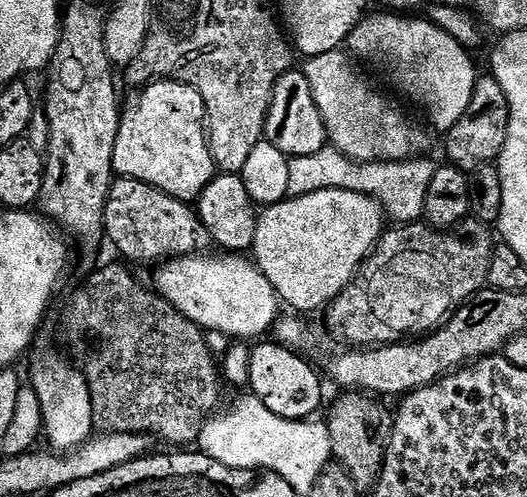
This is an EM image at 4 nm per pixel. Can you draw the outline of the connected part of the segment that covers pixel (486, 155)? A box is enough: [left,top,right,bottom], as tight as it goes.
[446,76,510,172]

